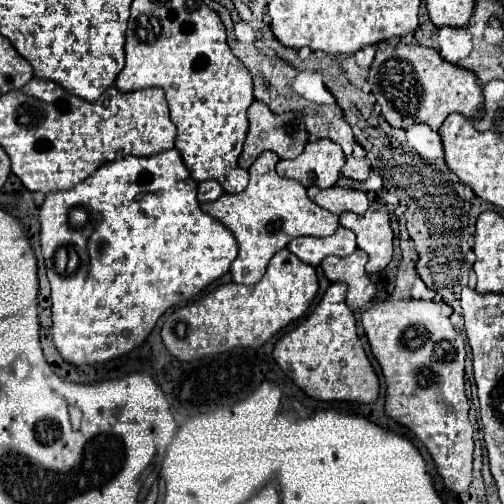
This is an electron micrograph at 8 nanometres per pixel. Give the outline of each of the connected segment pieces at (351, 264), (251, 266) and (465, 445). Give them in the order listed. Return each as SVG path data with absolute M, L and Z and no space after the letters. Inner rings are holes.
M355 249L355 253L347 257L327 257L321 261L321 269L329 281L341 281L347 285L347 305L351 309L369 303L377 291L365 271L365 263L367 253L361 249Z
M273 151L261 153L249 169L251 181L243 193L239 195L223 193L217 201L209 201L201 205L203 213L221 221L235 235L239 243L239 255L231 263L231 277L235 283L241 285L257 283L265 273L269 259L277 251L287 247L291 239L301 235L327 237L339 227L339 217L313 203L299 181L283 179L277 175L275 171L277 161L279 157Z
M415 299L377 301L363 313L361 323L365 327L371 351L379 361L387 383L387 397L385 397L387 415L397 423L405 425L407 429L411 429L417 435L417 439L427 447L447 489L451 489L453 493L467 491L473 471L473 427L467 419L469 403L465 397L465 383L463 383L465 339L453 329L449 317L435 301L415 301ZM441 343L447 343L447 347L443 349Z

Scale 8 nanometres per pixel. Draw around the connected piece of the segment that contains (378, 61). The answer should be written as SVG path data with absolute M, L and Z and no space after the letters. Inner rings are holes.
M379 43L369 67L367 83L391 127L405 129L413 123L427 123L433 129L439 129L453 111L469 119L483 115L483 93L475 73L441 59L435 49L417 43Z

